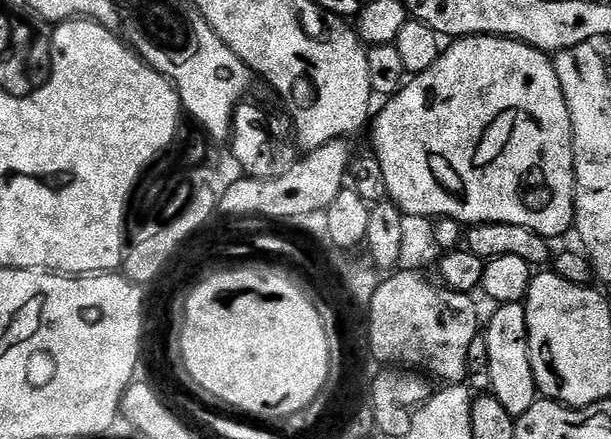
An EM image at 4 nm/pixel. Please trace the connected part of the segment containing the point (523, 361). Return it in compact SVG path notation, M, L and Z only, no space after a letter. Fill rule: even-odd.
M523 303L501 304L495 309L492 317L487 317L486 327L482 335L486 342L486 354L490 360L490 392L498 398L506 414L518 418L530 410L538 399L538 389L534 370L530 366L530 350L528 349L528 327L526 326L526 310Z

